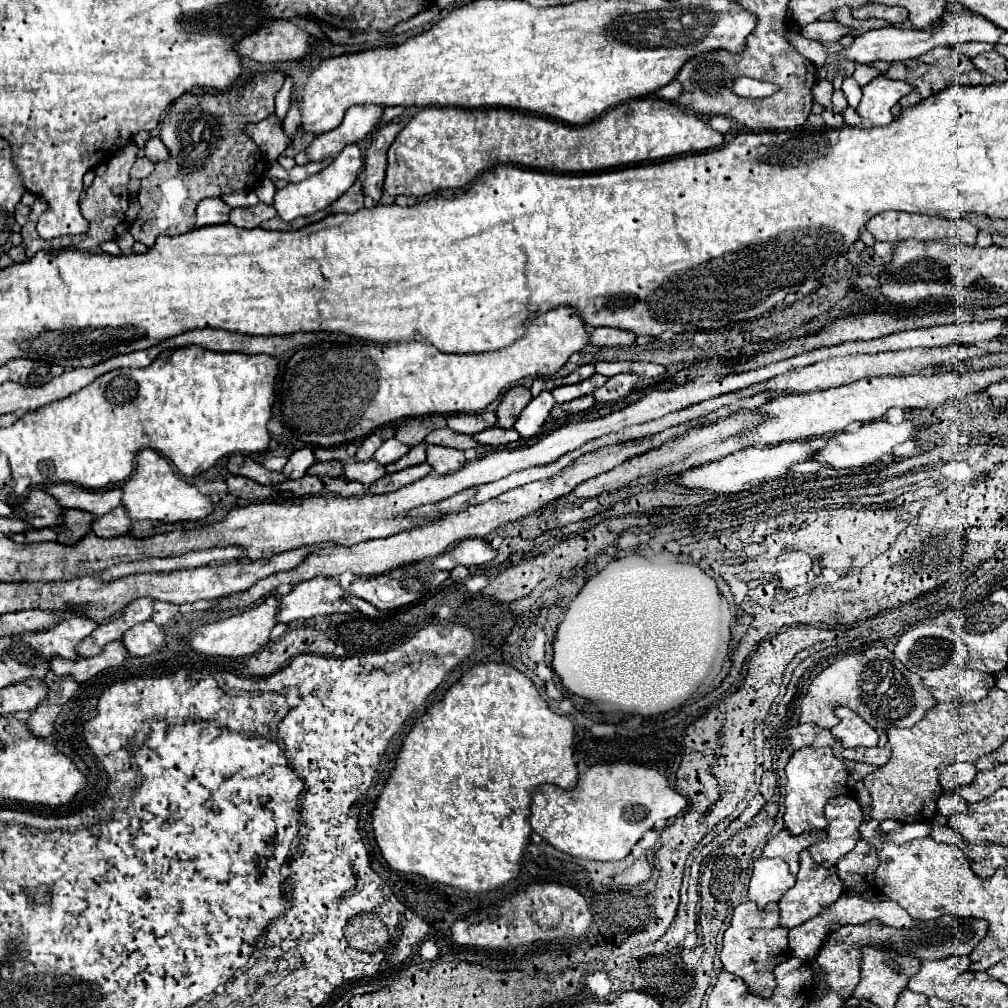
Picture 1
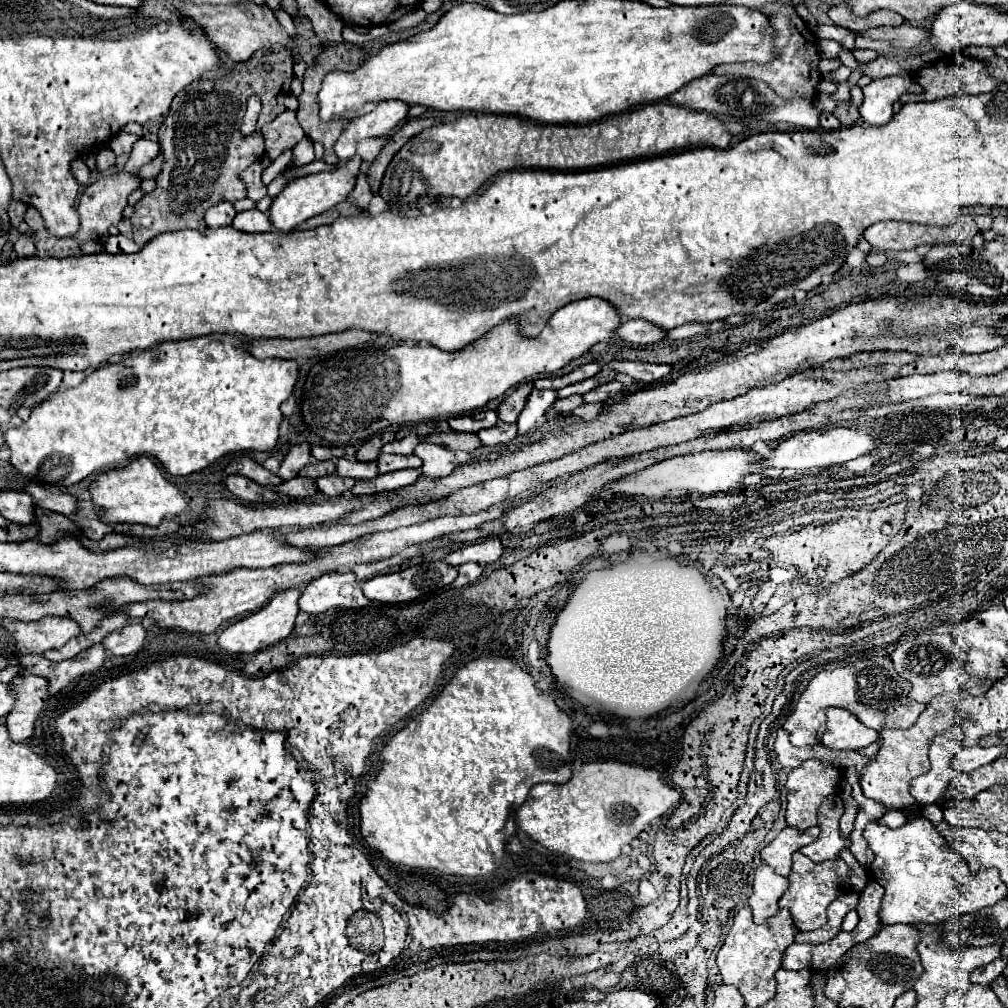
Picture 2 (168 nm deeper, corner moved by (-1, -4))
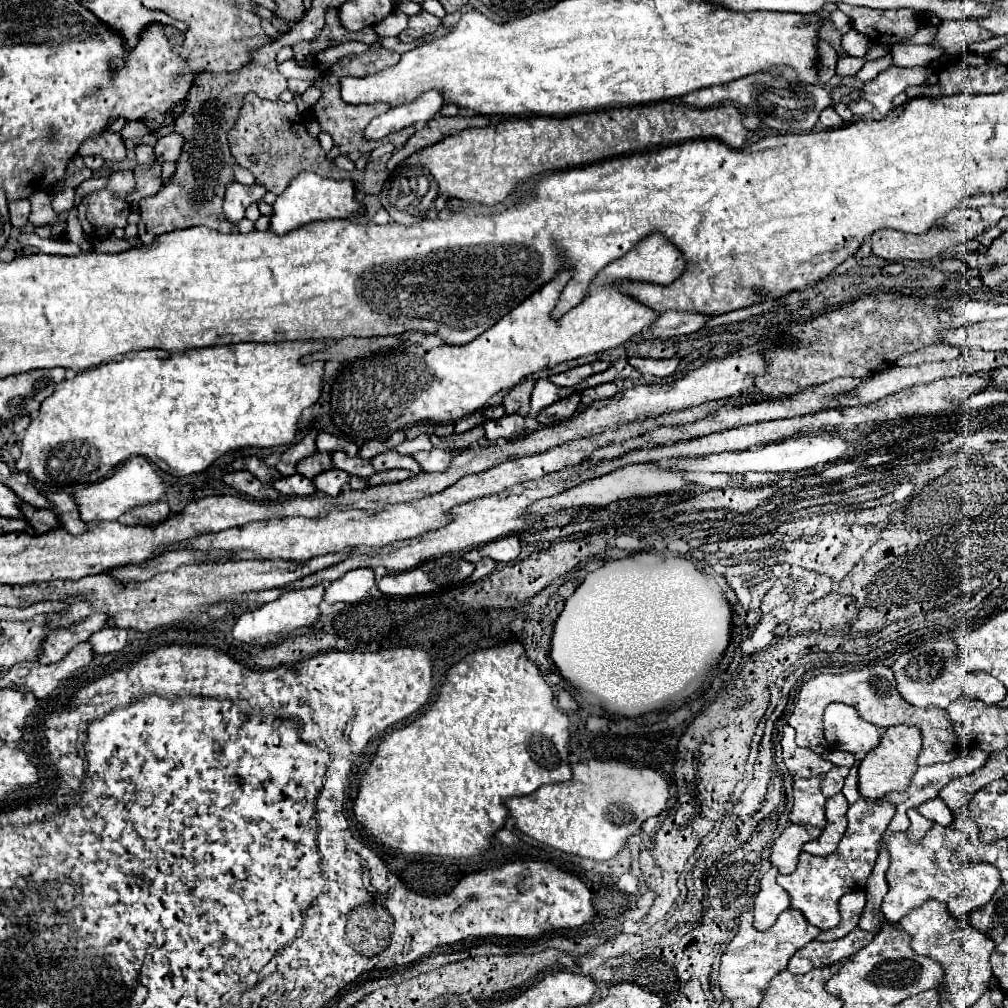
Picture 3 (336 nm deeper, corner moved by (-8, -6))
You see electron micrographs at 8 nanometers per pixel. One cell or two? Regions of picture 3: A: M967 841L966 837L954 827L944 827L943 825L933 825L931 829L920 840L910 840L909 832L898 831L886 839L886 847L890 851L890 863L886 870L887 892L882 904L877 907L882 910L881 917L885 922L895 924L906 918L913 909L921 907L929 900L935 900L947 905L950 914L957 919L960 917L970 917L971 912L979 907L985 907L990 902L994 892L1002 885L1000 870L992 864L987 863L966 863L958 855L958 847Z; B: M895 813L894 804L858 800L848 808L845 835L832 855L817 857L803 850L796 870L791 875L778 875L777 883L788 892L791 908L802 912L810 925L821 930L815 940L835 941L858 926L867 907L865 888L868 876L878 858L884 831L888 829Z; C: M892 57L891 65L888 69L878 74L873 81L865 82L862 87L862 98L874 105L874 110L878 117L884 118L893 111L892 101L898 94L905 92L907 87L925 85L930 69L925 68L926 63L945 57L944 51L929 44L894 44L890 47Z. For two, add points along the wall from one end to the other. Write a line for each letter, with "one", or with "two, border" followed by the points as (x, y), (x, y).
A: one
B: two, border (864, 890), (846, 892), (837, 901), (839, 922), (832, 928), (821, 931)
C: two, border (890, 67), (899, 66), (905, 68), (916, 65), (924, 67)

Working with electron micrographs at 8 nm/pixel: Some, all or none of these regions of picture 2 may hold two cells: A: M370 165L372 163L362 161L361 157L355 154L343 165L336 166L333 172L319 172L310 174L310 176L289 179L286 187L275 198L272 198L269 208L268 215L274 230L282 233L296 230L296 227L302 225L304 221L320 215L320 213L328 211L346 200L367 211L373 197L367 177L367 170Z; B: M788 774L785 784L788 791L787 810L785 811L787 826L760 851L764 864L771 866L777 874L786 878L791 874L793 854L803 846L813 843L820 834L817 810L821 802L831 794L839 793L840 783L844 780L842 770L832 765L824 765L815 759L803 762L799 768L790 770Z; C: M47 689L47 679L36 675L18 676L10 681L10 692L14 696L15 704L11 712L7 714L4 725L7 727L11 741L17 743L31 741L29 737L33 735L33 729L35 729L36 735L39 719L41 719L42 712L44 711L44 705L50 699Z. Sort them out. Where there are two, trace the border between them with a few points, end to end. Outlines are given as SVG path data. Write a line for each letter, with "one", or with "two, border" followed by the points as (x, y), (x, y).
A: two, border (362, 161), (358, 167), (353, 187), (347, 195), (348, 199)
B: two, border (787, 826), (794, 826), (800, 831), (813, 825), (817, 826)
C: one

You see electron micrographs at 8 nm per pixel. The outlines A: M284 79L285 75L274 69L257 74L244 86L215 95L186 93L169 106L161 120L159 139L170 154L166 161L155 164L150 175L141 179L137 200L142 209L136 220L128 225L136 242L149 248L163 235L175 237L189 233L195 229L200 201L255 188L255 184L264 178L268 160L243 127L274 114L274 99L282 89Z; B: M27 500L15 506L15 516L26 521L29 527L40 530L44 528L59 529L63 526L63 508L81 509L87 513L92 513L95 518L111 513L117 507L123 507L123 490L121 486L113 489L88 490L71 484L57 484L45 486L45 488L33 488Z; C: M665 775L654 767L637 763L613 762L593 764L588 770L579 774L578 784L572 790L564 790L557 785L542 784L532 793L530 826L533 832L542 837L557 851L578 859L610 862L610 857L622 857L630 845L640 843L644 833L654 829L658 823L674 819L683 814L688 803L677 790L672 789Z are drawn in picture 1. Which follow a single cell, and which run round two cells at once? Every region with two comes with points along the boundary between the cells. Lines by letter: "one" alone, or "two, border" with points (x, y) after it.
A: one
B: two, border (45, 488), (54, 497), (62, 508)
C: one

